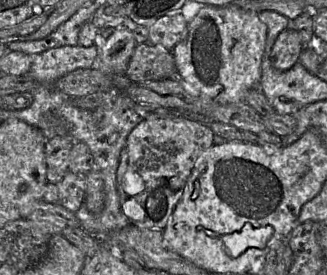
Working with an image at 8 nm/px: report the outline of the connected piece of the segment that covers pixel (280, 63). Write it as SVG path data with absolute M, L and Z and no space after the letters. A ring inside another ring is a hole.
M289 27L283 30L275 40L270 60L274 68L280 71L291 69L299 62L299 55L304 49L299 33Z

